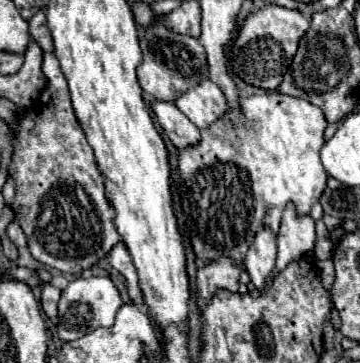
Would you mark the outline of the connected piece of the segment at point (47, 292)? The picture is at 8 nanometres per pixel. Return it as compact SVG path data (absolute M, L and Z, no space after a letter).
M51 283L43 285L43 293L41 293L41 307L45 311L45 315L51 321L57 321L57 301L61 297L61 291L55 289Z

